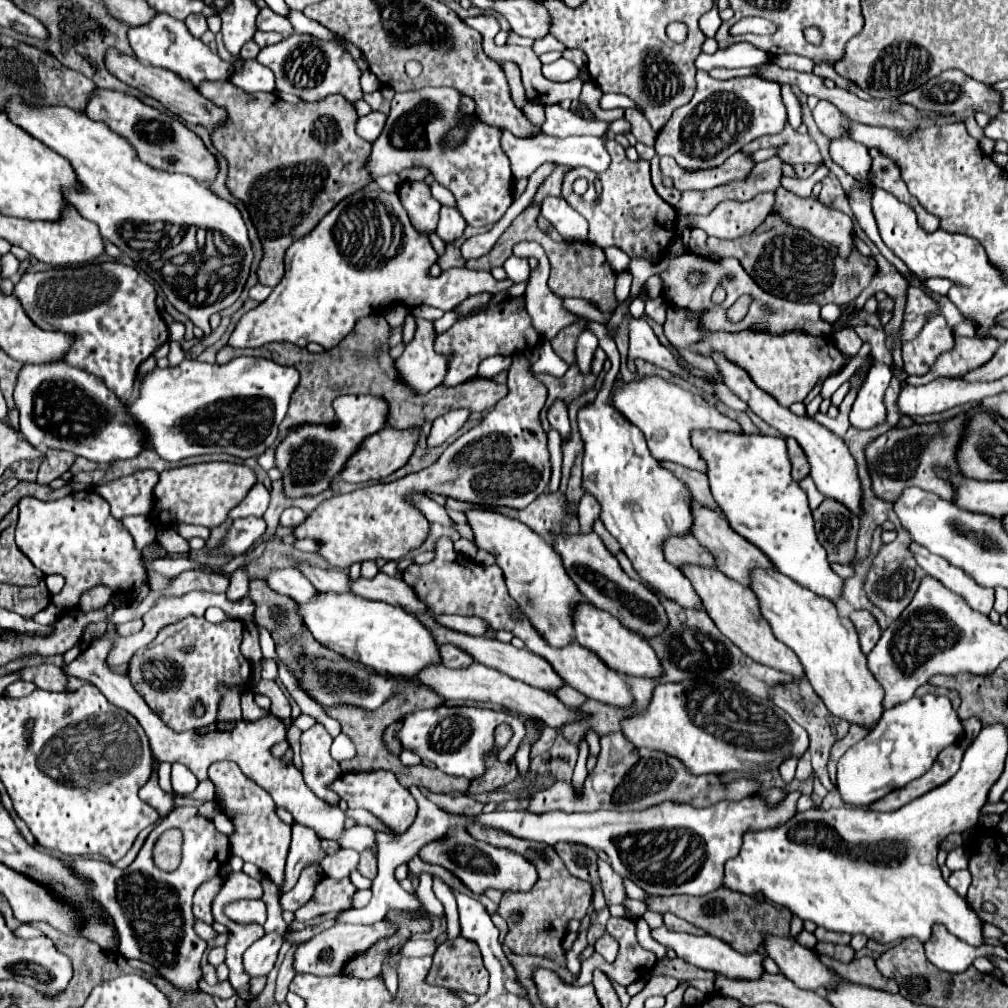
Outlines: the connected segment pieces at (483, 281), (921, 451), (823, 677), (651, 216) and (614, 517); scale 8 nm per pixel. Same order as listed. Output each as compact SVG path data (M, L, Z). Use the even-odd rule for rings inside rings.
M359 190L347 200L341 200L311 232L303 238L295 240L285 250L285 276L273 288L271 296L261 302L257 308L249 310L229 336L229 346L233 348L259 348L267 342L287 340L297 346L307 346L309 342L321 344L325 350L333 348L351 332L355 322L371 312L381 312L391 304L405 304L405 306L421 306L429 304L449 312L457 308L469 296L487 292L497 294L511 286L511 280L495 280L489 272L469 270L469 268L451 268L437 278L431 278L429 266L437 260L437 252L433 250L427 236L419 234L409 216L397 198L397 194L381 192L381 190Z
M965 412L943 424L929 422L915 424L917 428L891 428L889 432L867 444L865 458L875 496L893 502L895 496L903 492L903 488L919 486L951 502L951 488L947 488L947 484L943 484L943 480L939 480L935 472L931 472L931 464L947 464L947 468L955 468L955 440L959 440L959 420L963 420L963 414Z
M755 568L749 588L759 600L761 616L769 622L773 634L797 654L811 686L827 708L843 720L873 728L883 714L883 688L875 684L867 668L867 658L861 652L851 620L841 616L831 600L817 596L775 568Z
M601 136L609 156L611 164L605 172L593 172L589 168L571 168L563 176L561 184L561 198L567 200L571 208L575 208L585 220L589 222L589 240L591 244L599 244L601 248L617 246L621 248L627 256L641 256L651 264L657 264L661 260L661 254L667 250L671 238L675 236L675 208L669 206L665 200L659 198L651 184L649 176L649 162L639 160L631 162L625 156L625 150L619 142L609 140ZM585 176L589 180L589 190L583 196L577 196L571 188L573 178ZM595 180L601 182L603 192L601 200L597 202L597 190L595 190Z
M588 320L586 329L599 338L599 346L605 350L611 368L603 378L597 398L577 414L577 426L583 440L583 488L599 500L601 522L621 544L621 550L627 554L637 574L667 598L675 598L681 606L701 608L701 600L691 588L691 582L679 568L667 564L661 552L661 544L667 536L689 530L691 494L651 456L643 432L609 404L611 386L620 369L620 354L605 325Z

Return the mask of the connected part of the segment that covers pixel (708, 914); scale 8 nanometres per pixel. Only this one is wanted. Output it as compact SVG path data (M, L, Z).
M719 888L715 892L709 892L705 896L669 896L669 898L653 898L647 902L651 910L665 914L671 912L699 928L703 928L707 934L717 936L725 940L729 946L733 946L741 954L751 954L761 946L761 940L765 934L783 936L783 932L789 932L791 926L791 912L785 908L775 908L769 902L761 902L753 896L745 896L739 892L731 892L727 888Z

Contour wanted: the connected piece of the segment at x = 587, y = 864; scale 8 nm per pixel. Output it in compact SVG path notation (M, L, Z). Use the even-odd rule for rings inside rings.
M559 842L553 848L573 876L587 880L595 888L593 904L595 904L595 910L601 912L601 908L605 908L605 898L601 890L599 872L597 872L597 852L591 848L585 848L583 844L569 844L569 842Z

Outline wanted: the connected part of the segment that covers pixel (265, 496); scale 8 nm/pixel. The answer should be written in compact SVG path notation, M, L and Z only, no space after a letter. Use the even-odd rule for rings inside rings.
M257 482L249 490L249 494L229 512L229 518L237 520L237 518L247 518L247 516L263 516L267 506L269 506L269 490L261 482Z

